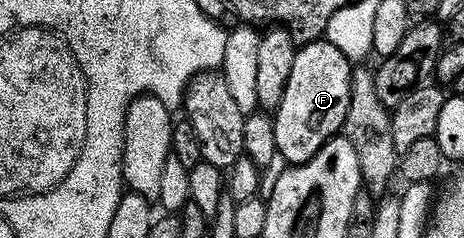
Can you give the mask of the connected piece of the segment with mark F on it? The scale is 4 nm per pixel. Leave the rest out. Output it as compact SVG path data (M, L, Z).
M317 40L315 42L305 42L299 47L294 56L294 60L290 64L290 78L286 80L286 92L282 92L282 100L278 104L278 108L274 112L272 118L274 144L276 145L276 153L282 159L285 158L285 163L297 166L306 160L310 160L323 146L326 145L332 138L337 137L344 129L344 121L346 120L346 108L350 104L350 84L352 83L353 63L342 52L338 52L338 48L334 48L334 44L330 44L326 40Z

